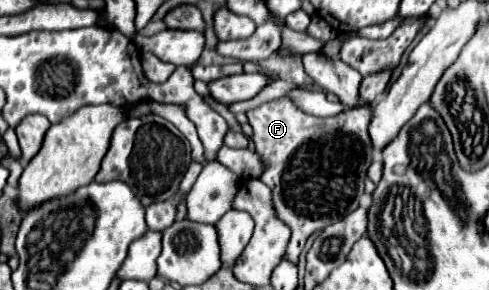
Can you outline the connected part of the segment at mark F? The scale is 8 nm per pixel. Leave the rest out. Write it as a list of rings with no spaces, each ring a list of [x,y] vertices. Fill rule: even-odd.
[[[278,98],[258,106],[248,112],[248,120],[254,128],[254,146],[256,152],[266,162],[266,172],[262,174],[262,182],[272,190],[272,206],[276,210],[276,218],[280,218],[292,230],[292,238],[286,248],[286,258],[292,264],[298,264],[298,256],[310,234],[326,228],[332,222],[338,222],[346,214],[358,208],[360,198],[364,194],[364,178],[366,170],[372,162],[372,142],[368,136],[368,122],[372,106],[364,104],[358,108],[346,108],[338,116],[332,118],[316,118],[300,112],[290,98]]]

